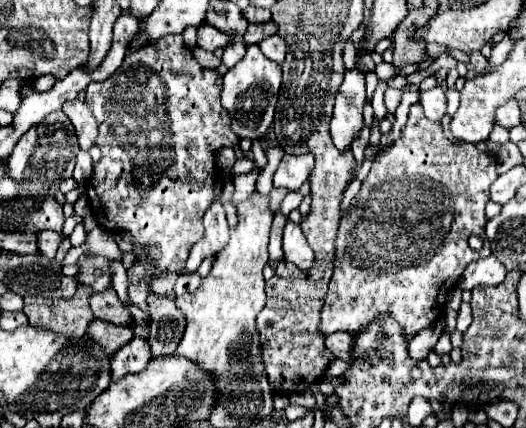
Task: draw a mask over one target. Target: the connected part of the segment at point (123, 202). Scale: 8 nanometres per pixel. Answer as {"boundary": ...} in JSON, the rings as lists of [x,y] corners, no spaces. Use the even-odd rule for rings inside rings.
{"boundary":[[[178,34],[174,36],[162,36],[158,40],[152,40],[148,44],[144,44],[140,50],[136,52],[128,52],[122,66],[108,76],[102,82],[92,82],[86,88],[86,104],[92,110],[96,122],[100,124],[100,134],[96,138],[96,144],[102,150],[102,158],[94,164],[94,172],[92,178],[86,184],[86,194],[90,198],[92,208],[96,210],[96,220],[100,224],[116,224],[116,230],[128,232],[134,236],[134,254],[142,264],[158,264],[158,266],[132,266],[128,268],[128,300],[132,304],[136,304],[142,312],[148,312],[148,302],[146,298],[152,294],[150,292],[150,282],[154,280],[154,274],[162,274],[162,272],[182,272],[184,264],[186,264],[186,256],[190,252],[190,248],[204,236],[204,226],[202,226],[202,216],[206,212],[206,208],[212,204],[214,194],[212,194],[212,186],[216,182],[216,152],[224,146],[234,146],[238,144],[238,136],[232,132],[230,128],[230,118],[228,118],[228,110],[222,106],[220,102],[220,92],[222,92],[222,76],[216,74],[216,70],[208,70],[204,66],[198,64],[198,60],[192,56],[192,50],[184,50],[182,38]],[[192,162],[202,162],[202,176],[198,174],[198,168],[194,168]]]}

